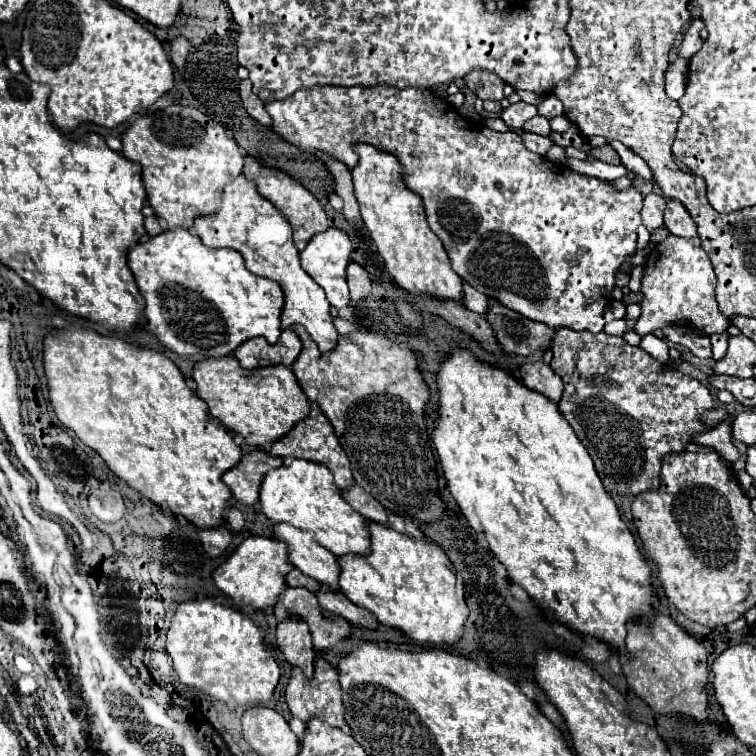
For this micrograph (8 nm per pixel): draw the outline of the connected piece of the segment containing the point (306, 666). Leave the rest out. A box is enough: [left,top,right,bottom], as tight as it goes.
[276,616,316,678]

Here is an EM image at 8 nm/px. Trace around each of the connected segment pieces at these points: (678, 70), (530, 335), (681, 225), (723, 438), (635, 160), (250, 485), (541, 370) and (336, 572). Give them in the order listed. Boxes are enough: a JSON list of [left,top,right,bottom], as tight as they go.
[[666,58,688,100],[486,302,556,356],[664,200,696,238],[692,424,738,462],[608,140,652,182],[222,452,284,506],[518,364,562,402],[274,524,340,590]]

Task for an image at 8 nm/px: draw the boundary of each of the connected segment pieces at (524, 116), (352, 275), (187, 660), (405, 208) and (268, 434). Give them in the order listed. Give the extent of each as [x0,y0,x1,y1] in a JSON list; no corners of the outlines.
[[500,92,538,130],[346,262,372,304],[166,598,280,706],[352,144,462,302],[192,356,310,446]]

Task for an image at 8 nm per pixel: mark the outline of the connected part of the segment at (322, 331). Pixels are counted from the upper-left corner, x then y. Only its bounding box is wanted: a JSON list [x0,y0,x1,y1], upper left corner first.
[192,176,338,352]

